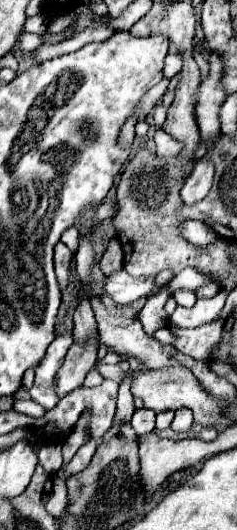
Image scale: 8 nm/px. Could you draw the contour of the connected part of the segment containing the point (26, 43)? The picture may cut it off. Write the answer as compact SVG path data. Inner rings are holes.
M22 34L19 41L21 50L36 50L42 44L38 34ZM22 36L26 36L26 38L22 38Z

